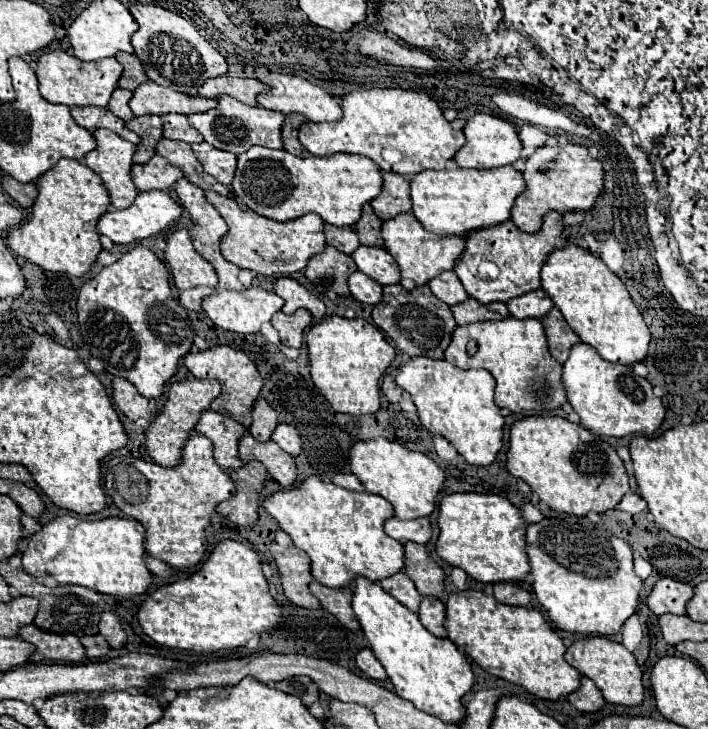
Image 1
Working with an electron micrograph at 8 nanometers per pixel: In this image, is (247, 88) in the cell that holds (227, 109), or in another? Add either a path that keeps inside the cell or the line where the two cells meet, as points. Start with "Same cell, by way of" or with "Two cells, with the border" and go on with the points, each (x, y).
Two cells, with the border (217, 99), (222, 95), (227, 95), (233, 97), (234, 99), (237, 99), (238, 101), (241, 101), (242, 103), (245, 103), (246, 105), (259, 106)

